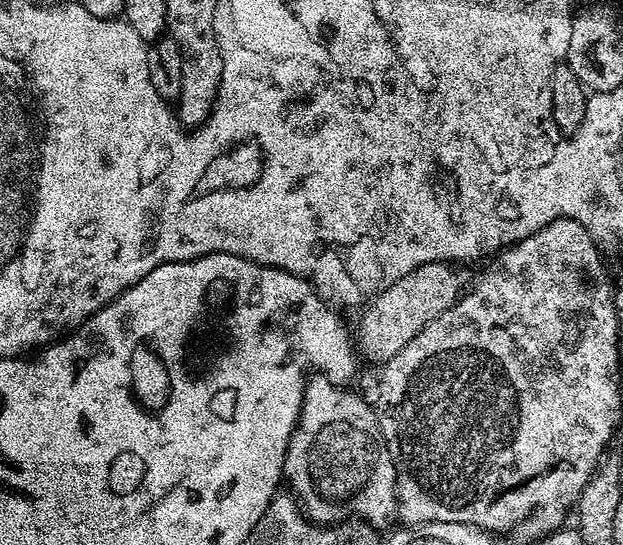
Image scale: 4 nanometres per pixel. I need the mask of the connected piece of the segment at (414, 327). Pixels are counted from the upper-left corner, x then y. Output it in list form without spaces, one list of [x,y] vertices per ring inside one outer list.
[[[449,262],[421,264],[417,268],[413,268],[413,272],[401,276],[401,280],[389,284],[383,291],[370,299],[365,306],[367,311],[359,318],[358,353],[362,357],[364,354],[371,362],[386,364],[393,356],[397,356],[397,352],[401,352],[401,348],[405,348],[405,344],[409,344],[409,340],[413,340],[413,336],[420,334],[433,320],[437,320],[437,316],[441,316],[446,310],[453,308],[469,286],[469,278],[467,282],[466,272],[458,270],[457,267],[458,265]]]

